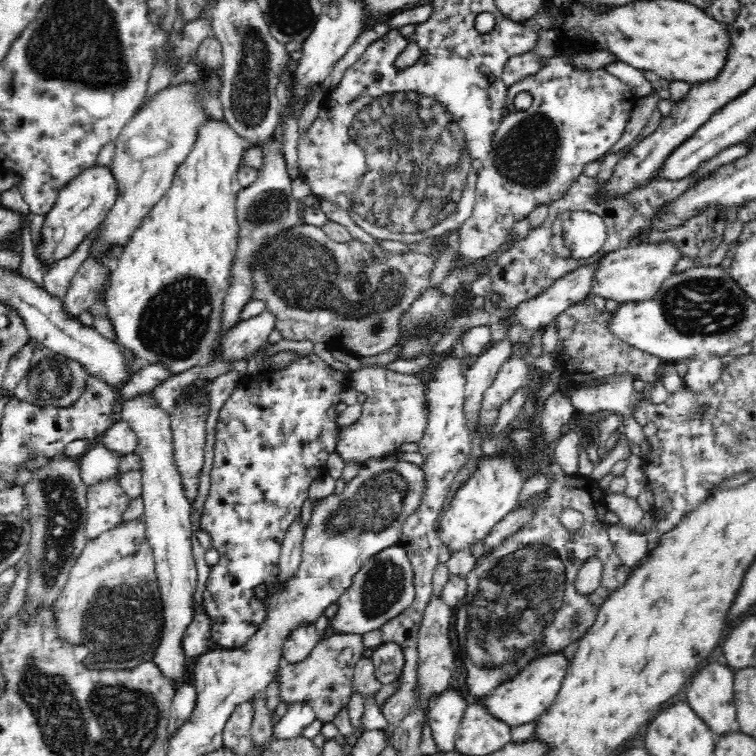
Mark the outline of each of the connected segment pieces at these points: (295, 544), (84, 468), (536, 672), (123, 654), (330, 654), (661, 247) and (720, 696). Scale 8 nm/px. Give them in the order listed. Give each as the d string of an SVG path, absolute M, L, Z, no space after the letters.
M300 512L296 514L296 518L292 520L292 524L288 526L286 534L282 539L280 560L280 574L277 576L279 580L288 580L295 574L300 564L302 554L302 540L304 531L304 524L300 518Z
M94 441L78 459L81 463L82 480L88 486L92 486L100 478L108 478L116 472L120 454L108 450L102 443Z
M562 649L554 652L543 653L530 660L526 666L514 675L514 678L502 682L483 700L488 703L489 711L500 720L506 721L510 726L526 724L537 720L539 716L555 701L560 687L569 670L568 660L562 653Z
M138 518L119 523L86 543L60 596L54 601L51 622L63 646L90 648L90 656L86 658L90 670L130 669L153 660L162 636L162 606L153 550L146 540L142 518Z
M335 633L318 641L313 651L301 663L290 664L282 660L274 683L278 683L278 702L293 706L306 703L315 712L316 718L325 724L346 707L352 696L352 676L360 658L366 655L362 635Z
M670 241L658 244L640 242L606 252L594 265L590 280L591 288L588 289L589 295L600 296L606 301L615 300L618 303L651 299L663 284L662 280L673 275L672 268L680 258L680 251Z
M712 662L706 668L702 668L692 682L688 684L688 704L694 708L694 712L698 712L702 716L702 720L706 720L706 724L710 724L710 728L714 728L713 732L724 734L732 730L738 730L737 710L734 705L734 674L736 669L727 663L718 664Z

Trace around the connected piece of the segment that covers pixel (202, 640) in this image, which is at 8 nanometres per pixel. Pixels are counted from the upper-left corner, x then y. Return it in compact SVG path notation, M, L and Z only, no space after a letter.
M201 606L196 608L192 622L182 636L182 653L188 656L200 656L212 649L210 644L210 619L203 614Z

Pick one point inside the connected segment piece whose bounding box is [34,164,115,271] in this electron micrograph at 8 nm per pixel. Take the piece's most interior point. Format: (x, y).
(80, 207)

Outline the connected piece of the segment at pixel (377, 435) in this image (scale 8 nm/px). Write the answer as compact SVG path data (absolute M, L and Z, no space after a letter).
M362 366L356 372L349 372L348 385L366 394L362 413L352 426L342 428L337 440L336 450L341 452L345 462L355 460L362 463L370 457L386 456L399 449L406 442L416 442L420 445L427 428L426 402L422 394L422 378L415 375L392 372L384 366Z

